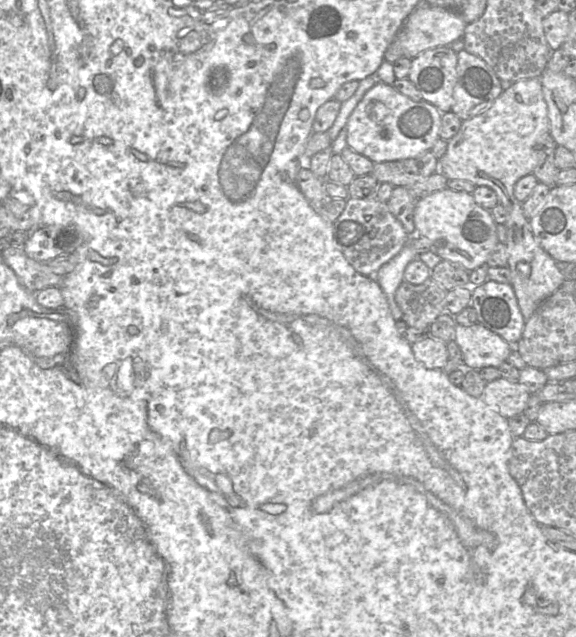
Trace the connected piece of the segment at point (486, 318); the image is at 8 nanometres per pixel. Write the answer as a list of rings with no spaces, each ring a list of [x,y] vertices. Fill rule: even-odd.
[[[486,280],[472,287],[470,306],[476,311],[478,323],[511,345],[519,341],[526,320],[510,283]]]

